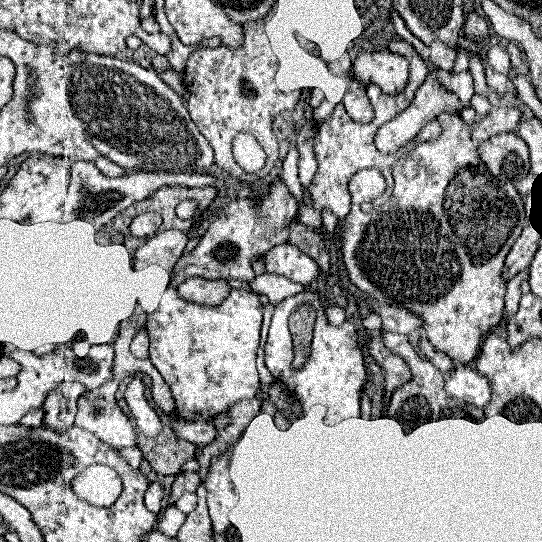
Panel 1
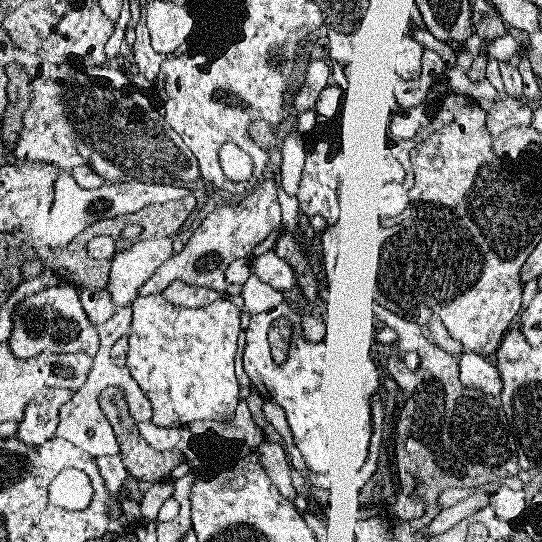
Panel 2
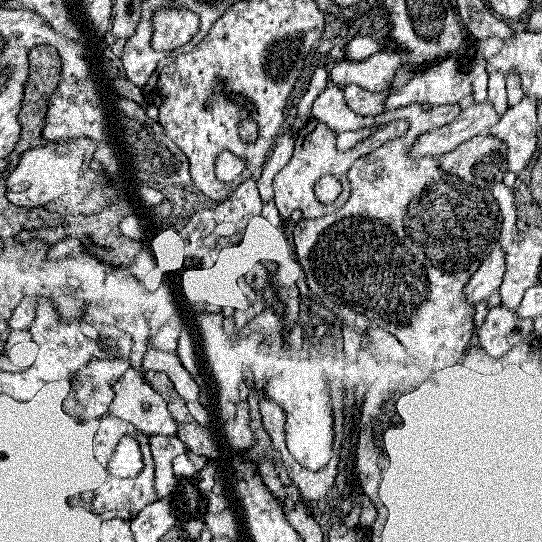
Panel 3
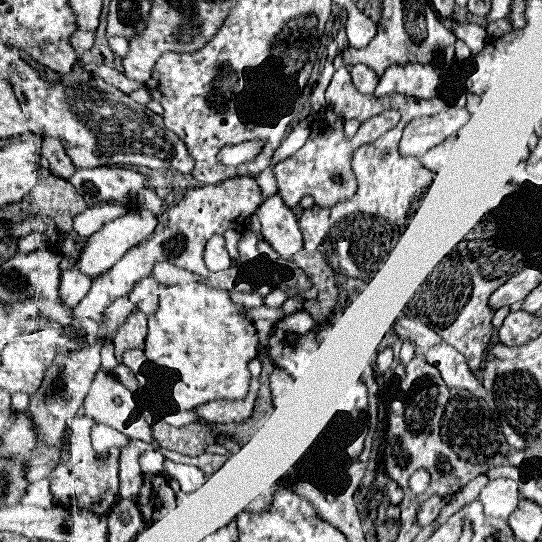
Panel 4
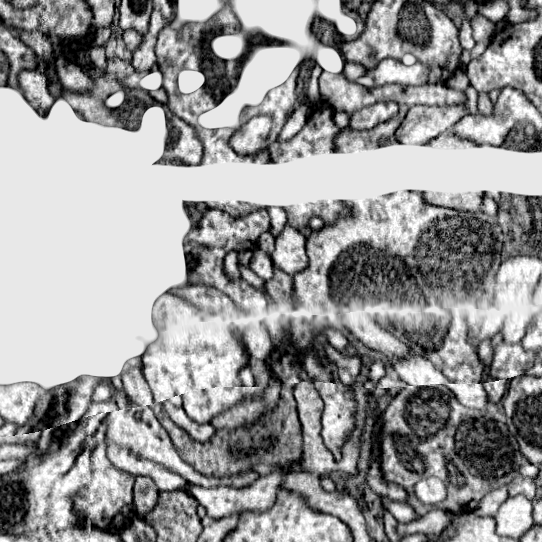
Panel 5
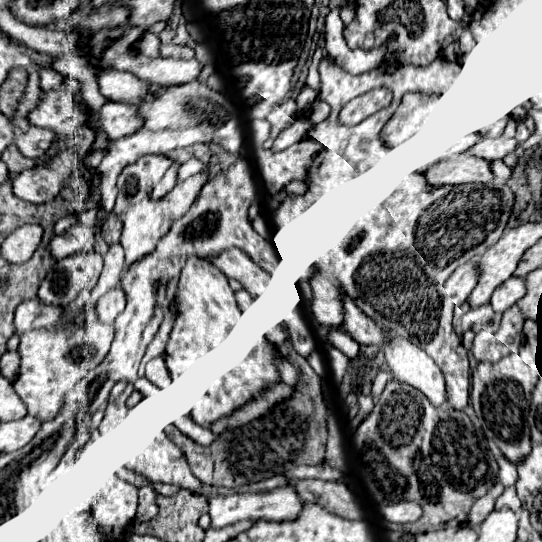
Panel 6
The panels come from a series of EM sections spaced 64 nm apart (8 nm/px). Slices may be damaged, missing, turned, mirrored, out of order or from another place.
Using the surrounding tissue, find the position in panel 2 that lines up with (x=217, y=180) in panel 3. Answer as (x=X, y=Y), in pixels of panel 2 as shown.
(x=229, y=177)

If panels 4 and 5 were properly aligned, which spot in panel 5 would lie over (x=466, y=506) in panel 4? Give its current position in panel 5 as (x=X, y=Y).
(x=481, y=525)

